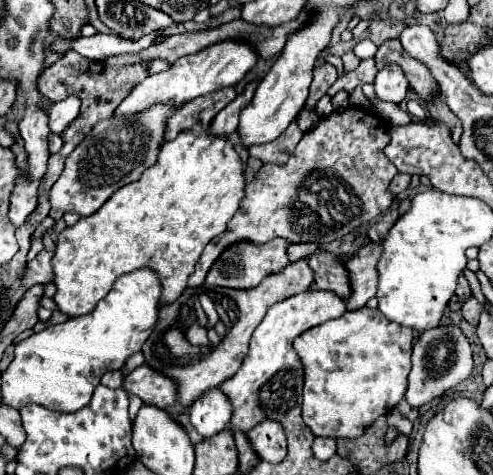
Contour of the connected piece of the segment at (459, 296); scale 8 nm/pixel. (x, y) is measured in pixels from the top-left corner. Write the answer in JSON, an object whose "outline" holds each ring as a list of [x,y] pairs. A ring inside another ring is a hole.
{"outline":[[[460,275],[460,277],[458,277],[458,287],[456,287],[456,291],[454,291],[454,295],[452,295],[450,303],[448,303],[448,309],[450,309],[450,311],[460,311],[460,307],[462,307],[470,297],[472,297],[470,285],[468,285],[466,277]]]}

